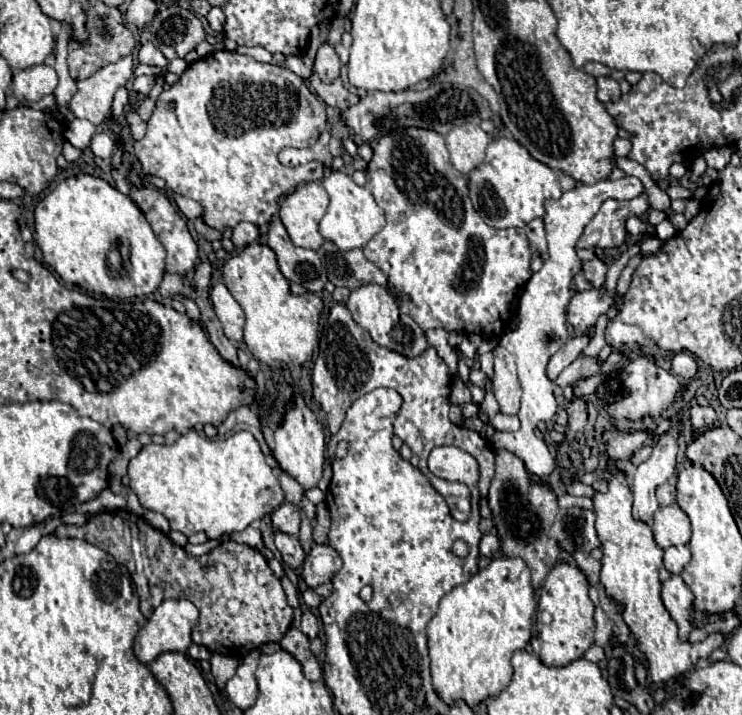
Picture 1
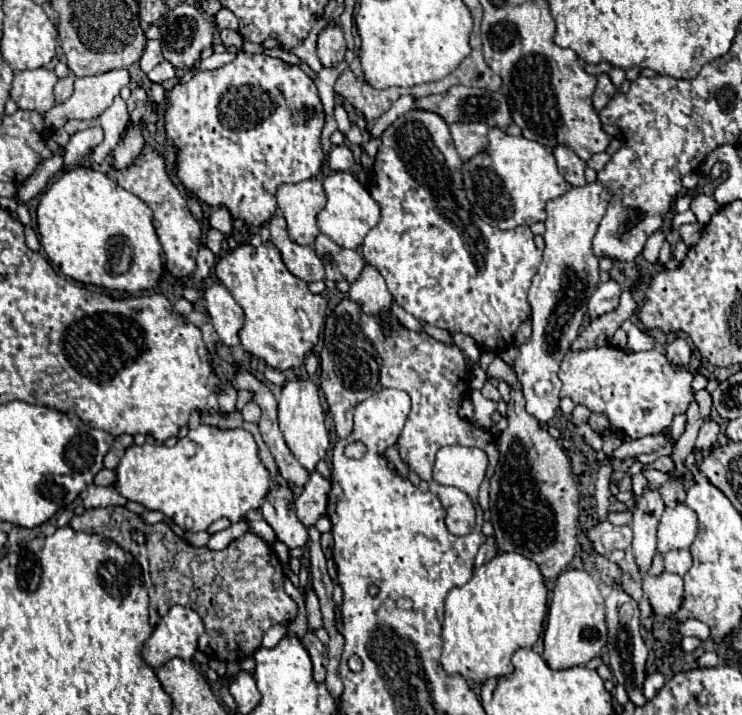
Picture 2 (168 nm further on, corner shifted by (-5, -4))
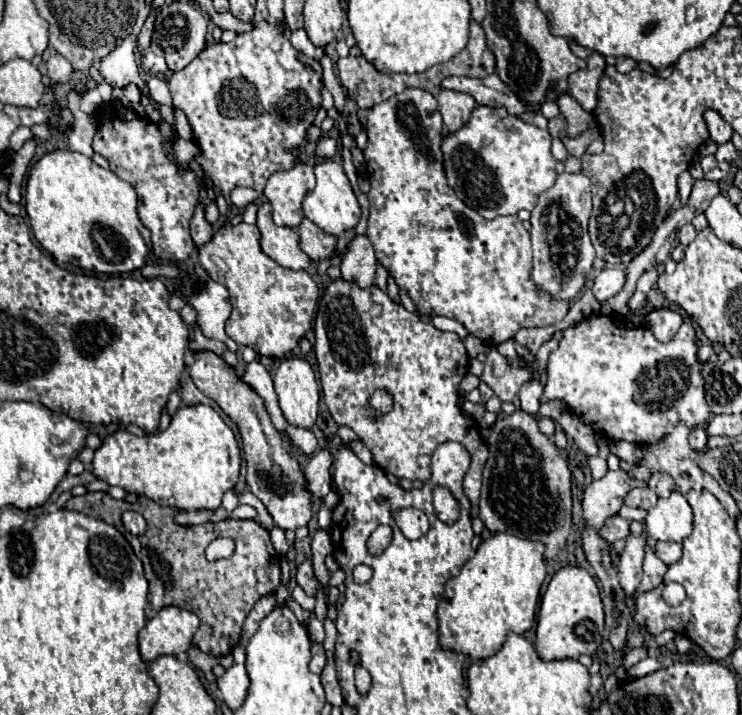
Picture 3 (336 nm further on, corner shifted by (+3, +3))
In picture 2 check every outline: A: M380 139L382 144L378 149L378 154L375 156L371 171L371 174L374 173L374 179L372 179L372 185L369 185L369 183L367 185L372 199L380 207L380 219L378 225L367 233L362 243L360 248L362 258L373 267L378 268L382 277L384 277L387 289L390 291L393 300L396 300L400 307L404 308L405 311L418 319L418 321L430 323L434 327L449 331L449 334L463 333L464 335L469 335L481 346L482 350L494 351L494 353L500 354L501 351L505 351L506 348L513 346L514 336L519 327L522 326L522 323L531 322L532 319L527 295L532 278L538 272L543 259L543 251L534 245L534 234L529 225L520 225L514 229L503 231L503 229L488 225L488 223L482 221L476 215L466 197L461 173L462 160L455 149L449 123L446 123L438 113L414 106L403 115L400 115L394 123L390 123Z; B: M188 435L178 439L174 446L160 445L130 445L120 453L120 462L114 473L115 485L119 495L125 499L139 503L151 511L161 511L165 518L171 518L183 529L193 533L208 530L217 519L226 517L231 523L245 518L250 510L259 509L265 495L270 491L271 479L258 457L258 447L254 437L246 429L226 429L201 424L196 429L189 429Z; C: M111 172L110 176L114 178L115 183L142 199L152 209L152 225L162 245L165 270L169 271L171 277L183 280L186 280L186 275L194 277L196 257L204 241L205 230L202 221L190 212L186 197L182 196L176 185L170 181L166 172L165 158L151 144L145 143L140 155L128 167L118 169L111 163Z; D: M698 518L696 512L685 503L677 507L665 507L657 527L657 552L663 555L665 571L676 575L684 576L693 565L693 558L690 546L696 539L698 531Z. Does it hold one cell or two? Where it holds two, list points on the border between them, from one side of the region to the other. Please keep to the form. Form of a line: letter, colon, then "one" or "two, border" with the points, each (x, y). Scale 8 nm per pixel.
A: one
B: one
C: one
D: two, border (689, 550), (687, 548), (672, 549), (663, 556)

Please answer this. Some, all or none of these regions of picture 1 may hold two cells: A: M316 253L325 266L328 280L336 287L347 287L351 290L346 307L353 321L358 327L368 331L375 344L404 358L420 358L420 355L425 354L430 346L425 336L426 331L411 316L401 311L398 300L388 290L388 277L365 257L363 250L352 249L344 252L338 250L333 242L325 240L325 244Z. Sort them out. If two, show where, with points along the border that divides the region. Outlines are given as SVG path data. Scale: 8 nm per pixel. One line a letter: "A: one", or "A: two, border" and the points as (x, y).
A: two, border (387, 288), (375, 282), (369, 282), (351, 290)

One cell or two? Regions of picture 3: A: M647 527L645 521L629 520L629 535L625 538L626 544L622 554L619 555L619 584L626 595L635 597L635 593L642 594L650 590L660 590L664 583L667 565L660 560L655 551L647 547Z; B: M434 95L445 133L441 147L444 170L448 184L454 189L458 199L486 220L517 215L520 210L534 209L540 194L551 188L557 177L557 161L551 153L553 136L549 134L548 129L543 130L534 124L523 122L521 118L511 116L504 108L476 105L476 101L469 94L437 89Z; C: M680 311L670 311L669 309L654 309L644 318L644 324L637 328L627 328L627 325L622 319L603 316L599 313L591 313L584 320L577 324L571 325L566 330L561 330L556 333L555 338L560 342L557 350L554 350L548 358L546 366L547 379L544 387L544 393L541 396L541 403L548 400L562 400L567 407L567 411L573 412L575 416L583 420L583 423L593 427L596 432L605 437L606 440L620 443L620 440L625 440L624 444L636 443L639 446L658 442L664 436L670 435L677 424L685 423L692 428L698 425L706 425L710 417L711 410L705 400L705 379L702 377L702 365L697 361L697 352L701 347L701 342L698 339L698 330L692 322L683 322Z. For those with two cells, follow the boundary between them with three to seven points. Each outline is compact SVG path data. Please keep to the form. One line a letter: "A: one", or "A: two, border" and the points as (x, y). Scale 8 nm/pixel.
A: two, border (647, 547), (644, 550), (642, 573), (636, 588), (637, 592)
B: two, border (477, 105), (471, 111), (465, 123), (452, 133), (445, 135)
C: two, border (683, 322), (676, 333), (665, 343), (657, 339), (644, 324)

